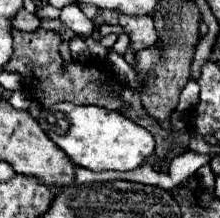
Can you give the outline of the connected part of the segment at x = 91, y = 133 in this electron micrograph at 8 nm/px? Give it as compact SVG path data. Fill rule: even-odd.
M59 102L50 109L44 109L38 117L44 133L80 167L92 171L130 171L142 165L150 153L154 153L156 141L150 131L138 123L126 119L118 111L108 111L98 105L75 105L70 102Z

